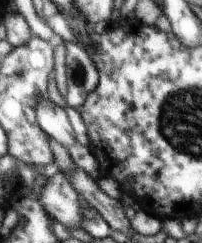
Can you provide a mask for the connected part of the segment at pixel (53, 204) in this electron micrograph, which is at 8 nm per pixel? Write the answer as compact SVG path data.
M65 173L48 177L47 184L36 198L49 218L67 227L79 227L82 219L81 207L77 204L78 193L71 187Z

